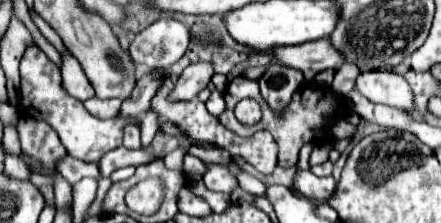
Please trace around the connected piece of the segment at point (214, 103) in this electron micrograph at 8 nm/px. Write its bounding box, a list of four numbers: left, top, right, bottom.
[205,89,225,115]

